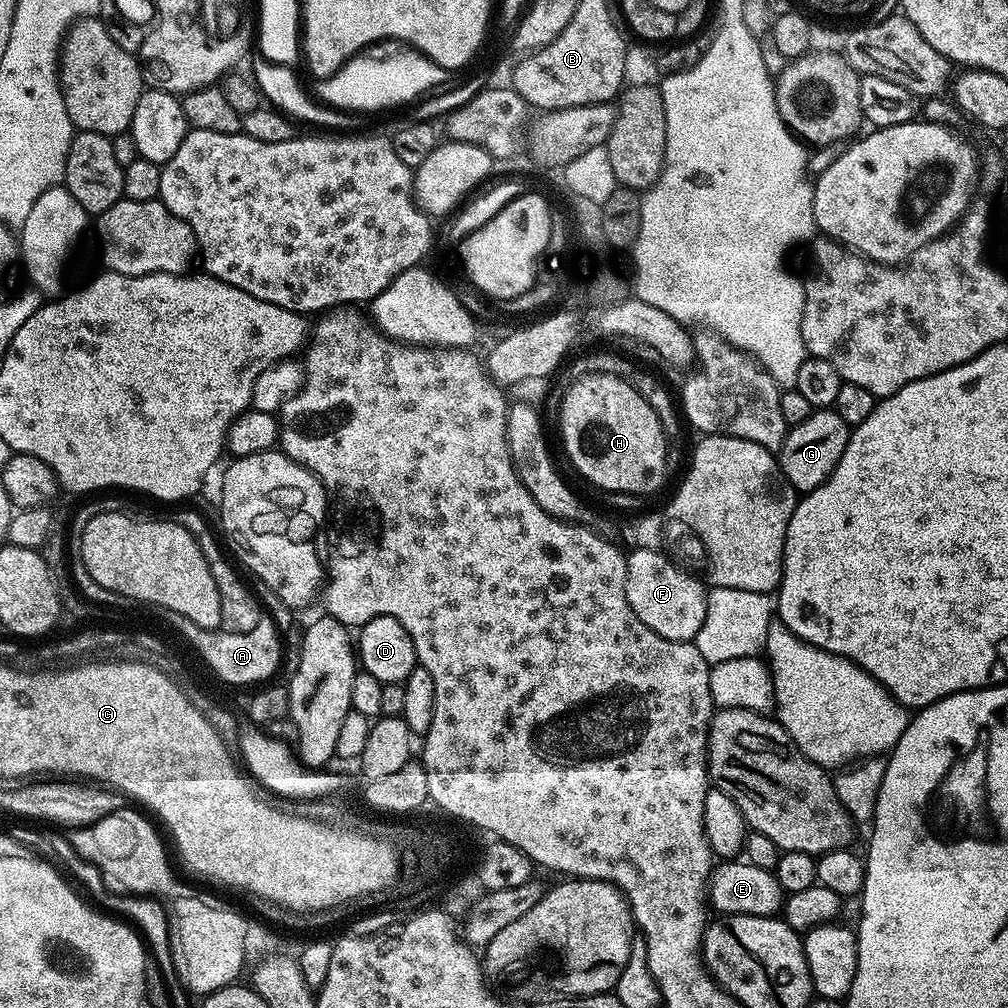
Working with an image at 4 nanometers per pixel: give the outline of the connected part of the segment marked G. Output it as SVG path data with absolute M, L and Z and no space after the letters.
M814 410L810 418L806 418L806 422L789 427L784 435L784 443L778 449L778 459L784 476L797 493L810 493L828 480L828 475L834 470L834 466L838 466L846 450L849 435L850 425L842 422L842 418L834 410Z

